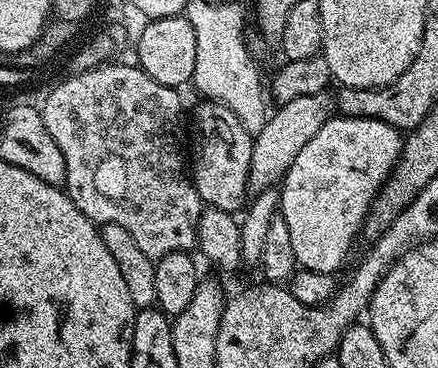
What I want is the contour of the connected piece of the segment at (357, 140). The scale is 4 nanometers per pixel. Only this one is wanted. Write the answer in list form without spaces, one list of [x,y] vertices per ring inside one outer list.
[[[330,116],[307,140],[305,147],[295,156],[295,164],[286,172],[280,183],[281,208],[279,213],[287,220],[287,229],[291,235],[291,244],[295,247],[297,265],[312,274],[338,273],[337,269],[349,258],[353,250],[353,241],[362,233],[365,218],[369,214],[375,196],[381,191],[381,185],[389,179],[393,165],[401,155],[402,131],[383,124],[383,120],[370,118],[343,118]]]

